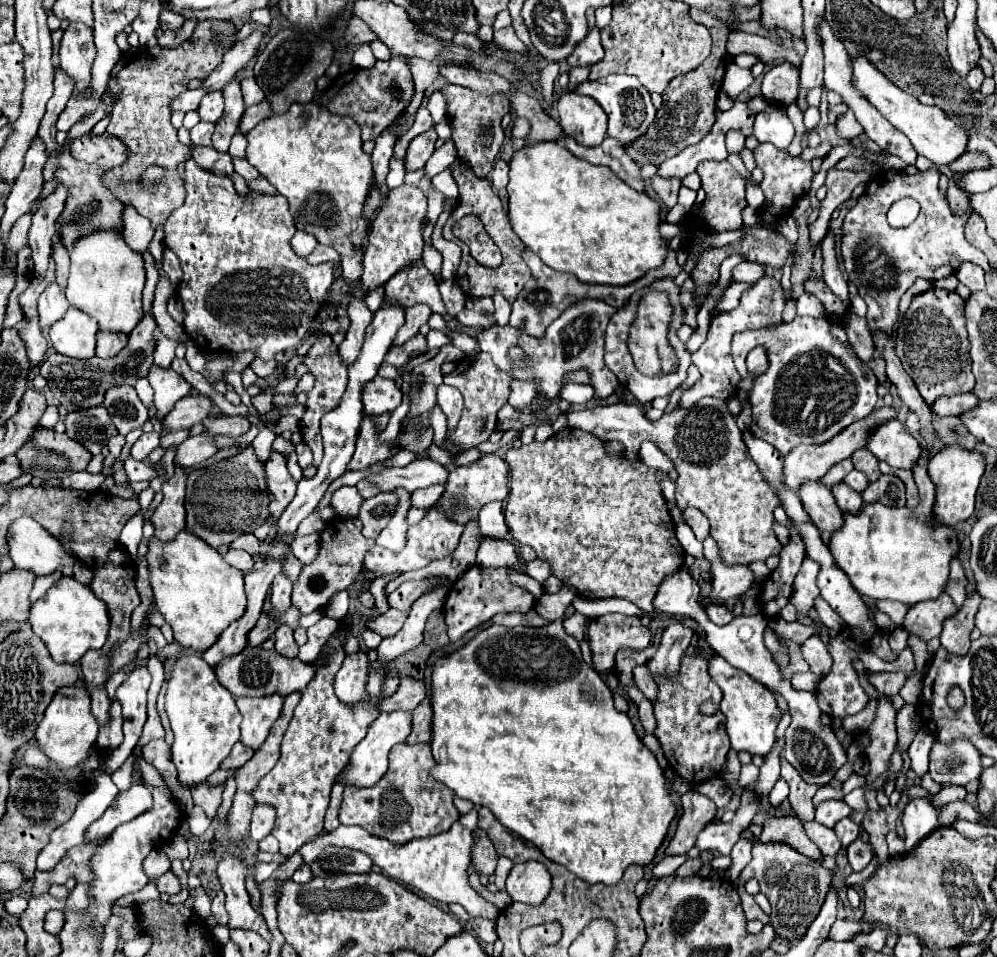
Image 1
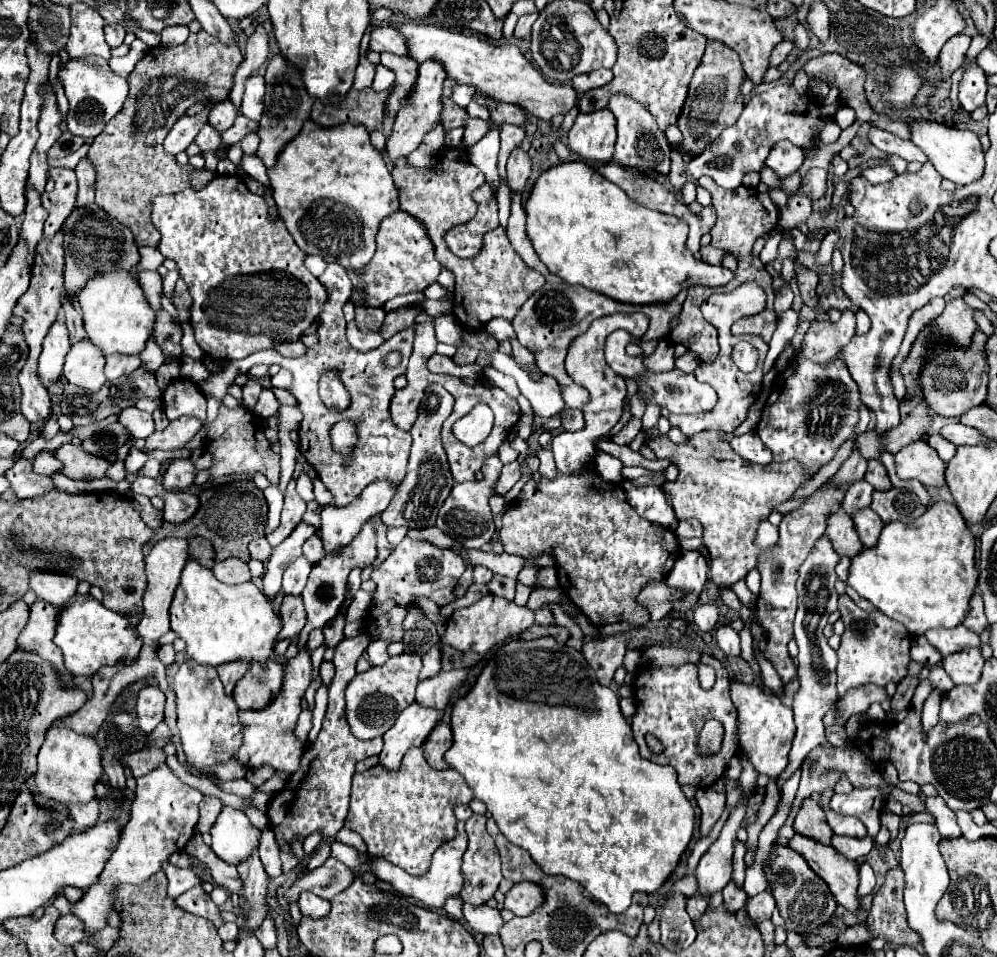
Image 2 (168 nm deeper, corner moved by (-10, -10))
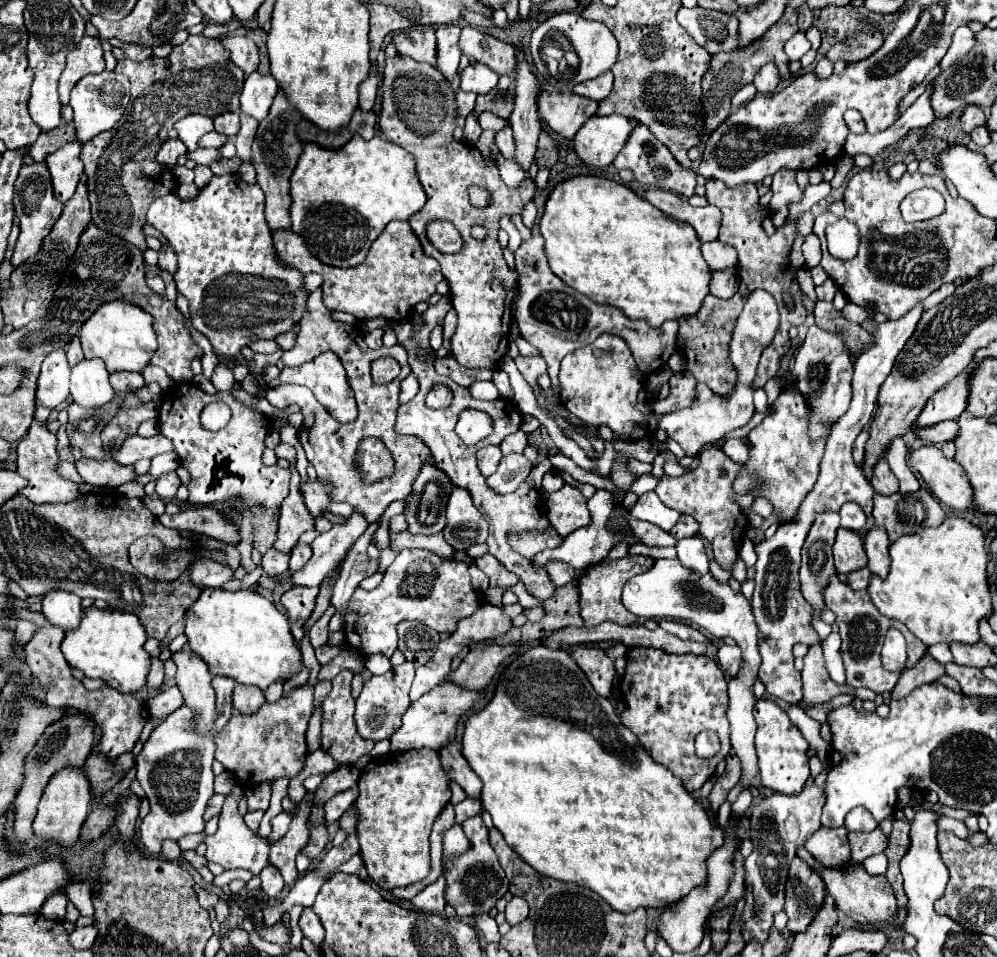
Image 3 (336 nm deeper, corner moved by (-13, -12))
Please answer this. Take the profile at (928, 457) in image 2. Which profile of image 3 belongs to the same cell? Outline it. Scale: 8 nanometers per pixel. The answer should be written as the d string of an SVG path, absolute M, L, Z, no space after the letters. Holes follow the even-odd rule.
M922 446L910 452L910 468L914 468L932 494L952 508L972 508L972 488L964 470L942 456L936 446Z

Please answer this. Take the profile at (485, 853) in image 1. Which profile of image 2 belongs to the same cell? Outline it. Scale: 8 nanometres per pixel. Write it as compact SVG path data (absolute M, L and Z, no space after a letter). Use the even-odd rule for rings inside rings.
M473 814L467 822L465 822L465 828L467 828L467 836L469 836L469 846L467 846L467 852L463 856L463 890L461 890L461 898L463 902L467 904L473 904L473 906L481 906L485 904L489 898L493 898L493 894L497 892L499 888L499 882L503 880L501 876L501 860L499 860L499 854L495 850L495 842L493 838L487 834L485 830L485 816L479 816L479 814Z

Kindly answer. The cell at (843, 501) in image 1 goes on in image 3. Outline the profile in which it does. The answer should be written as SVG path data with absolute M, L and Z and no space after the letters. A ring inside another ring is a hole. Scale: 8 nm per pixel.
M874 526L864 534L864 550L868 554L868 568L872 574L878 574L882 578L888 574L888 568L890 568L888 546L890 546L890 540L884 528Z

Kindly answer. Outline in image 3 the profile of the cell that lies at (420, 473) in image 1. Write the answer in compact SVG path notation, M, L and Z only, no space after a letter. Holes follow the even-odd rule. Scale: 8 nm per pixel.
M352 512L352 516L344 518L344 522L332 524L332 528L324 534L320 534L312 542L312 558L308 564L290 576L292 584L298 586L320 586L320 582L342 564L348 550L354 546L354 542L368 530L368 520L362 516L362 512Z

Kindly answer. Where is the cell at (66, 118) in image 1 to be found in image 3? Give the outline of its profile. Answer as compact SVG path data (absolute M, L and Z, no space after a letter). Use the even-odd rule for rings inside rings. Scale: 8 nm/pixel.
M100 72L94 76L84 76L70 92L70 106L74 108L74 124L78 142L86 144L100 132L114 128L114 124L124 116L124 108L130 98L130 80L118 72Z

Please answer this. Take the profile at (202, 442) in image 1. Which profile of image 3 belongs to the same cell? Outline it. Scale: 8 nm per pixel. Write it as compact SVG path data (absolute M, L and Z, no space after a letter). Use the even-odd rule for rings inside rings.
M168 472L168 474L162 474L156 482L156 494L164 500L172 500L176 496L176 490L180 488L180 478L176 472Z

